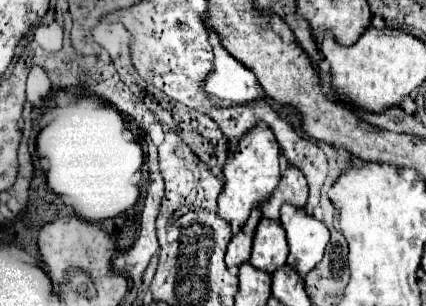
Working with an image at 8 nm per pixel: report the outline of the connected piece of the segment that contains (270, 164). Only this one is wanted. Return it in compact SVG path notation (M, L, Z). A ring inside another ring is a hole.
M260 124L260 128L254 128L248 134L244 134L244 140L236 144L232 158L224 164L226 184L218 198L218 216L232 226L234 234L242 230L252 210L260 210L262 204L268 202L274 188L278 186L280 182L278 158L280 158L280 148L272 130L266 124Z

